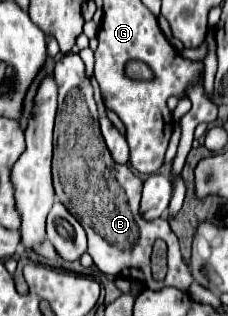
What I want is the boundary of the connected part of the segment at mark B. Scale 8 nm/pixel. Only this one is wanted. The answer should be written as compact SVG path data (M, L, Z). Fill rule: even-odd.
M69 53L55 63L55 83L59 89L59 109L55 119L57 151L53 151L55 197L83 225L89 237L87 253L93 257L97 269L105 275L137 281L153 291L163 287L187 291L193 281L181 257L175 233L169 225L157 225L155 221L143 219L139 211L143 181L129 171L127 165L117 165L111 159L107 145L103 145L97 121L97 105L93 101L93 87L85 75L85 65L79 55ZM157 237L167 243L169 275L175 273L175 279L165 279L163 283L157 283L151 277L149 267L151 247Z

